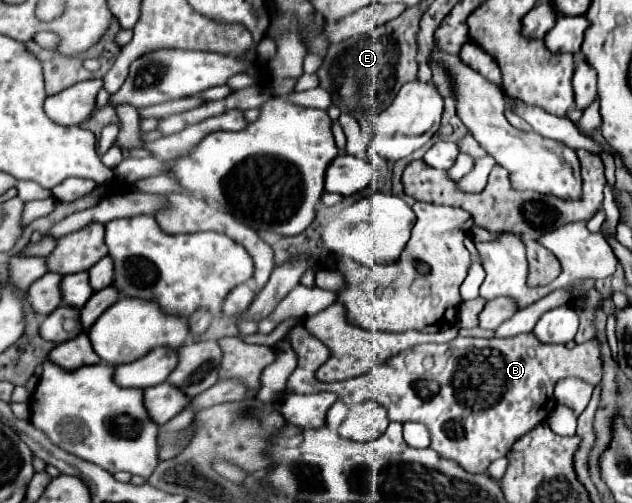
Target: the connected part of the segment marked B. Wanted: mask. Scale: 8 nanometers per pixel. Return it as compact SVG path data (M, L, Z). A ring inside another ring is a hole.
M301 325L293 327L289 337L299 355L299 365L287 379L287 391L333 391L343 401L335 401L335 405L327 411L327 423L325 421L323 426L326 433L339 435L339 427L345 419L349 419L353 405L363 401L379 401L381 404L377 402L377 405L387 407L389 419L393 421L425 423L431 431L431 449L435 449L441 457L459 461L459 465L463 465L463 469L469 473L485 473L495 459L505 457L511 451L513 443L521 435L543 421L545 397L547 415L551 413L555 407L553 389L559 379L575 375L591 385L597 385L603 377L601 343L597 339L569 349L565 345L541 343L533 333L521 333L509 339L457 337L447 345L417 345L389 357L385 363L371 367L359 377L323 383L315 379L312 364L323 364L329 358L330 350ZM437 357L445 361L443 371L429 371L431 359Z

